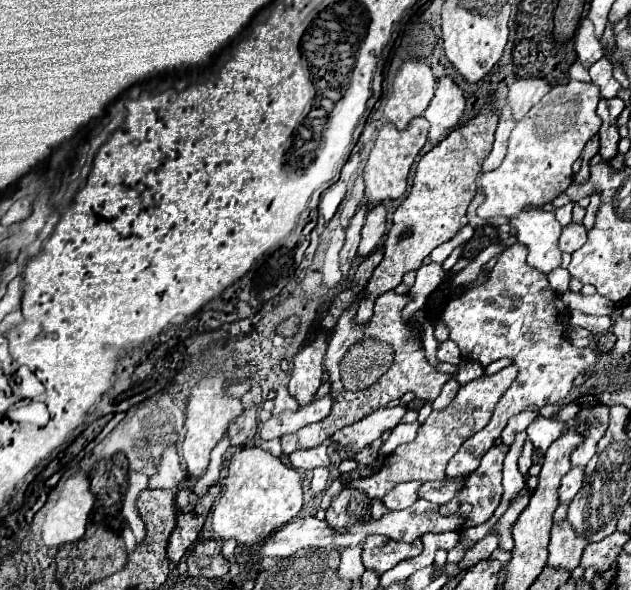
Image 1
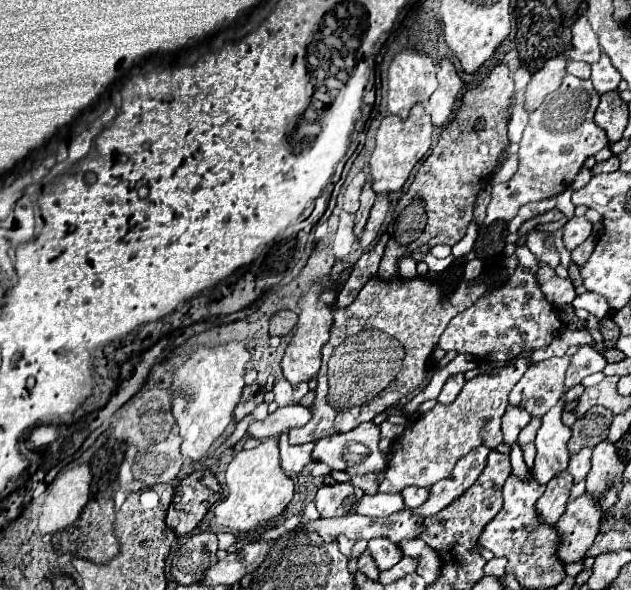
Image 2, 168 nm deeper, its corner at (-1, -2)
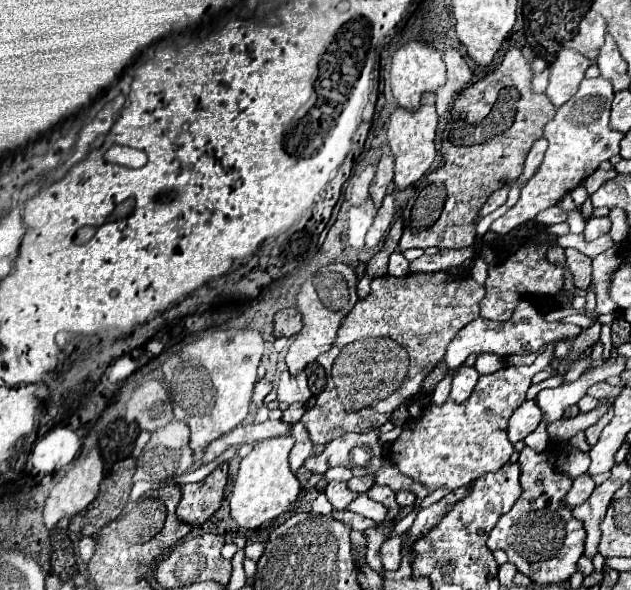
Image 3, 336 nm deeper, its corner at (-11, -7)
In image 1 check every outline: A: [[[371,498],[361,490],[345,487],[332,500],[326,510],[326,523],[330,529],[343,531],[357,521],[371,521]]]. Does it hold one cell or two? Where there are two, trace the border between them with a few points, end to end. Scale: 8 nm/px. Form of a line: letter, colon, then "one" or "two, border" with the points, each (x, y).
A: one

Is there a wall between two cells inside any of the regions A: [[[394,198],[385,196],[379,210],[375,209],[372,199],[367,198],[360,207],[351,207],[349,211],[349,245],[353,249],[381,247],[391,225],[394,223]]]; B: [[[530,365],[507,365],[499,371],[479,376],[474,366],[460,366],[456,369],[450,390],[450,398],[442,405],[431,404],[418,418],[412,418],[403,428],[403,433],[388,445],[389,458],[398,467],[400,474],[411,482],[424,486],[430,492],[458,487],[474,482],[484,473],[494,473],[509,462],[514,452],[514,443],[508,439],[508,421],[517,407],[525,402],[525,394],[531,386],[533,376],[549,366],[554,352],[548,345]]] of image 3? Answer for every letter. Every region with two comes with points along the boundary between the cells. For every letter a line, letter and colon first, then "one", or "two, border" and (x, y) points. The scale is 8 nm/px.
A: two, border (377, 210), (365, 235), (366, 244)
B: two, border (480, 376), (465, 400), (459, 403), (450, 397)

